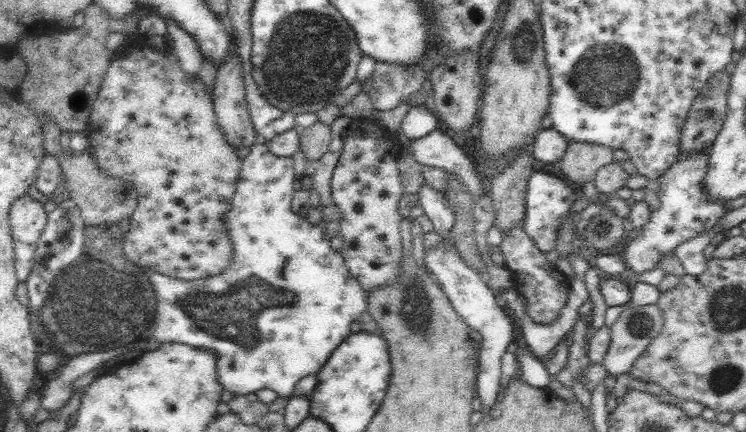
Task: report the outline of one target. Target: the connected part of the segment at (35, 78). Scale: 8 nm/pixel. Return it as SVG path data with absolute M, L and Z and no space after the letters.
M90 3L85 13L85 22L80 27L70 30L54 30L50 37L42 36L38 40L31 37L18 43L17 55L24 60L27 66L27 73L18 88L18 96L42 122L42 130L45 120L51 118L57 122L62 131L85 131L89 126L89 118L93 104L100 92L100 86L105 72L114 58L112 52L106 48L107 37L112 33L126 34L128 24L124 17L115 19L96 3Z

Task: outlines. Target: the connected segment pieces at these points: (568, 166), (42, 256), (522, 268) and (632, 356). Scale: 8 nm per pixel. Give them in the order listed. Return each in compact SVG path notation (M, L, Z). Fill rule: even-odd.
M568 140L565 155L560 161L560 171L572 182L593 182L600 168L615 162L613 149L593 142Z
M71 198L60 202L56 209L47 214L47 225L37 242L35 263L26 280L31 313L40 310L55 278L83 253L85 227L80 209Z
M517 224L506 232L500 245L505 260L504 266L513 274L515 289L526 299L528 315L538 324L554 322L560 316L562 308L568 303L570 277L546 259L546 255L524 230L523 224Z
M656 304L626 308L611 326L611 341L603 358L608 374L615 377L628 373L634 361L647 349L650 341L663 329L664 315Z

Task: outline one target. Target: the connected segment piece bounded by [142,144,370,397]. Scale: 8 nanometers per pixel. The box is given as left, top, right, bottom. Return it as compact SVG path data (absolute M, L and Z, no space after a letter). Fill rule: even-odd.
M254 144L251 146L250 152L242 160L242 171L238 177L237 187L234 193L234 198L231 200L231 209L225 214L225 227L229 237L233 242L233 260L230 261L229 268L224 269L220 274L209 276L208 278L199 278L198 280L180 280L172 278L166 274L160 274L155 270L143 267L143 271L149 276L152 281L153 289L156 291L157 308L156 317L151 323L151 326L142 335L142 338L150 341L177 342L185 345L196 347L197 349L206 349L213 351L217 355L217 371L218 378L223 386L223 390L228 390L234 396L255 393L257 390L262 390L264 387L277 392L280 397L290 397L299 380L302 380L309 374L318 374L323 364L326 364L330 355L335 351L335 348L342 342L348 334L350 334L350 324L352 320L358 320L362 313L367 310L369 293L367 290L354 278L348 267L346 266L344 257L340 252L335 251L331 247L331 240L326 238L326 229L333 226L328 220L322 221L316 225L307 226L302 220L298 219L296 213L292 212L290 204L293 198L293 193L296 191L296 186L292 183L296 182L296 174L293 170L293 162L289 157L276 156L267 144ZM264 282L268 282L270 286L276 286L274 290L278 292L266 292L268 288L264 286Z

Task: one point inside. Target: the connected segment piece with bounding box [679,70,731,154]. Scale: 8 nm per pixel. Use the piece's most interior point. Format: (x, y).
(705, 119)

